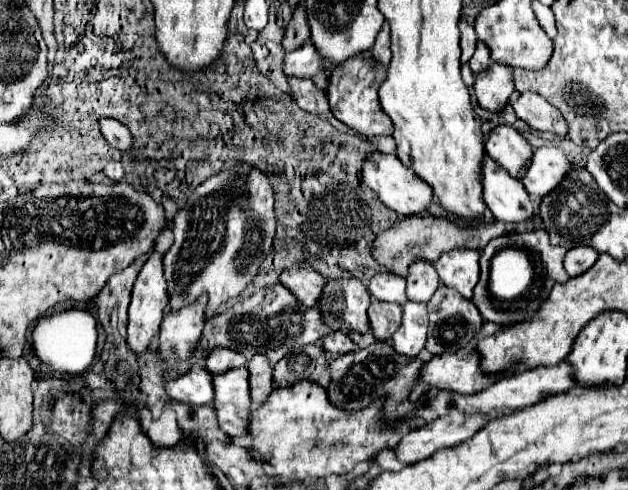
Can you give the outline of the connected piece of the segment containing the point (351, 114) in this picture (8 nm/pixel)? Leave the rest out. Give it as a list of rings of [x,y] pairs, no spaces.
[[[371,51],[359,53],[357,57],[335,67],[329,89],[327,89],[331,113],[335,115],[335,119],[339,119],[349,129],[357,131],[359,135],[363,135],[367,139],[379,137],[379,135],[391,135],[393,123],[389,121],[389,117],[385,117],[385,113],[377,101],[377,89],[385,81],[385,75],[387,75],[387,69],[373,59]]]

